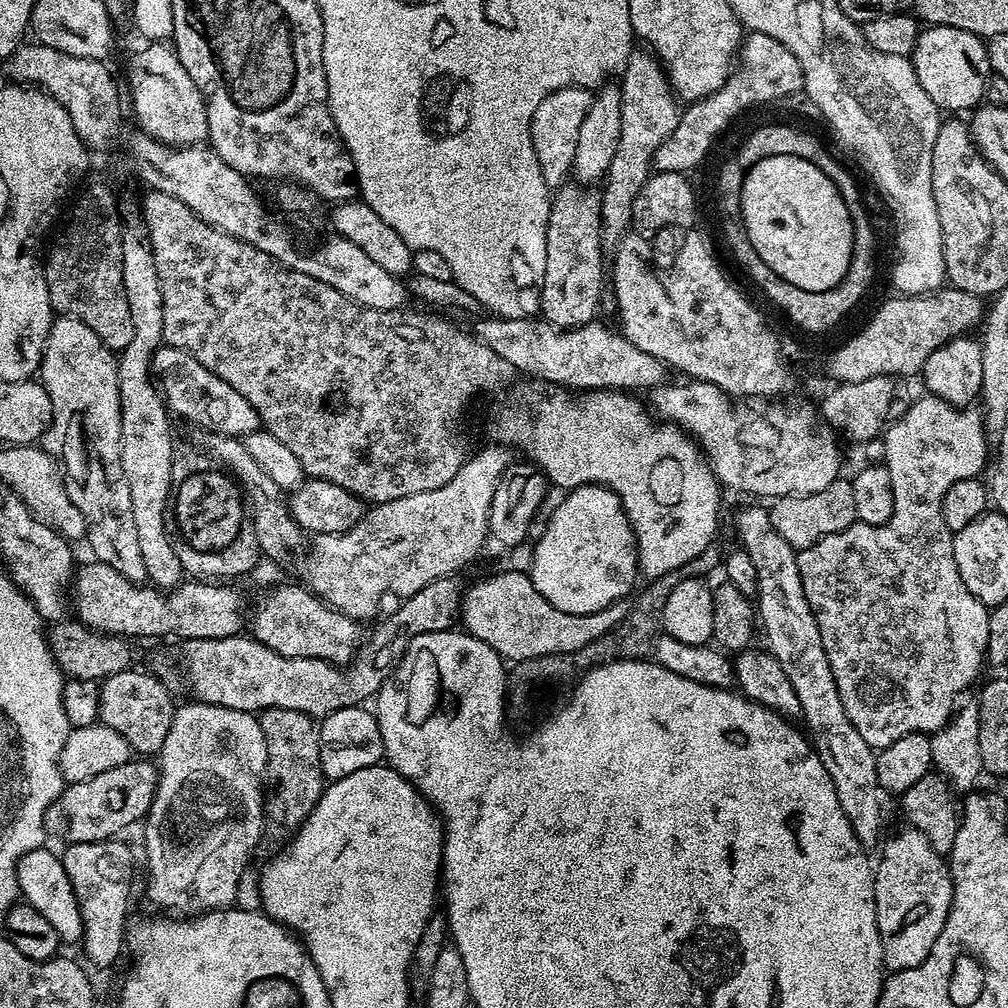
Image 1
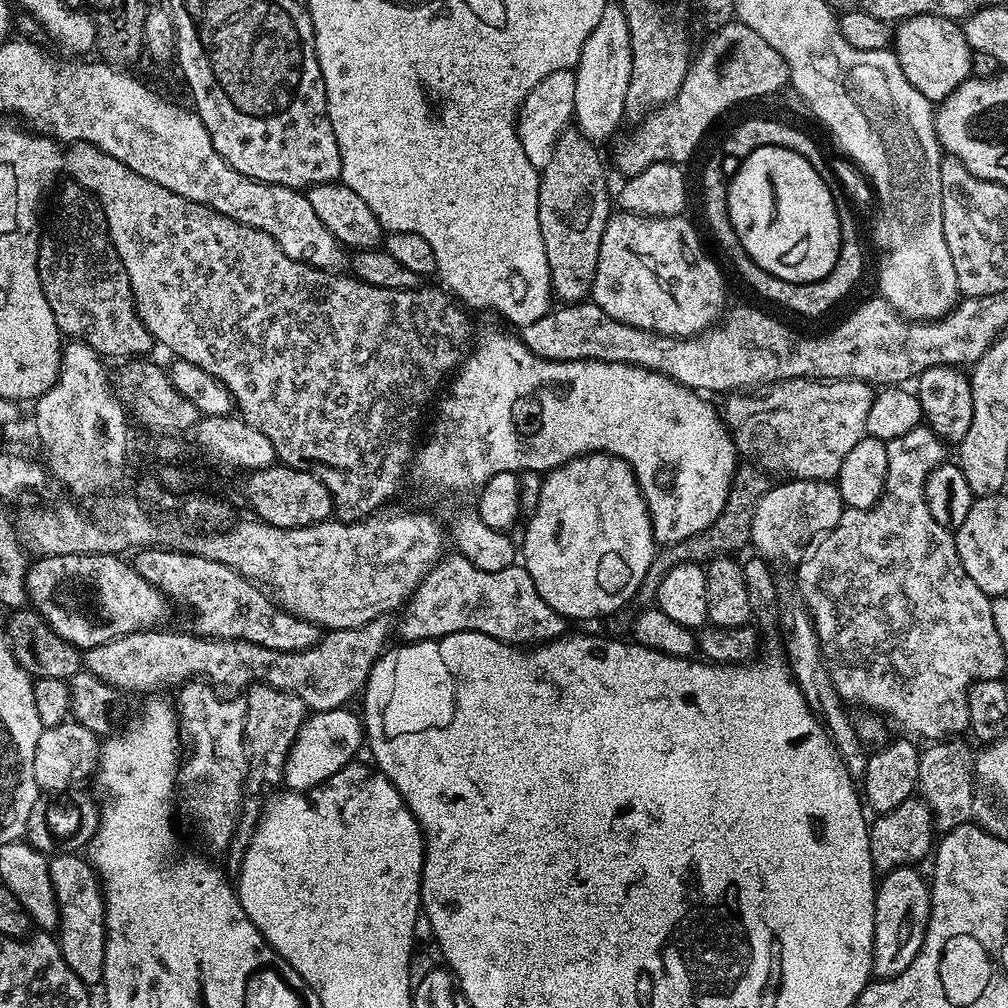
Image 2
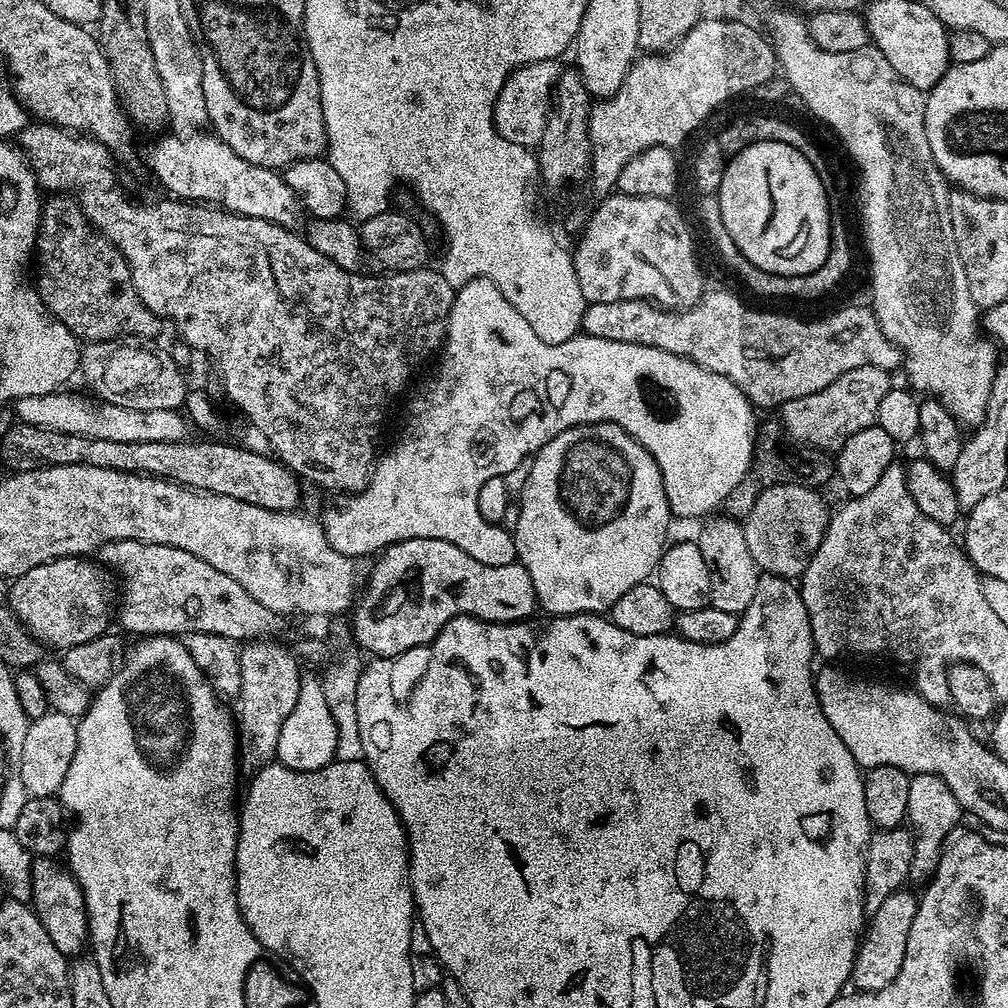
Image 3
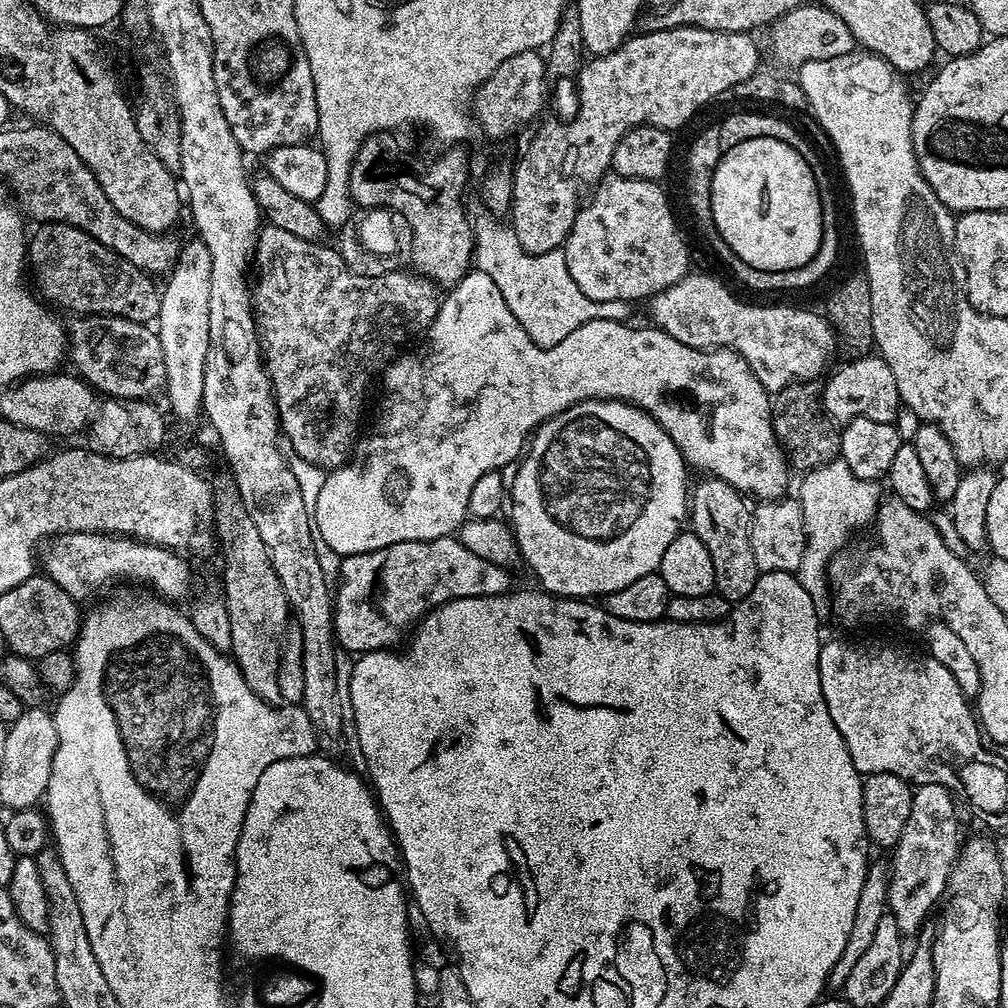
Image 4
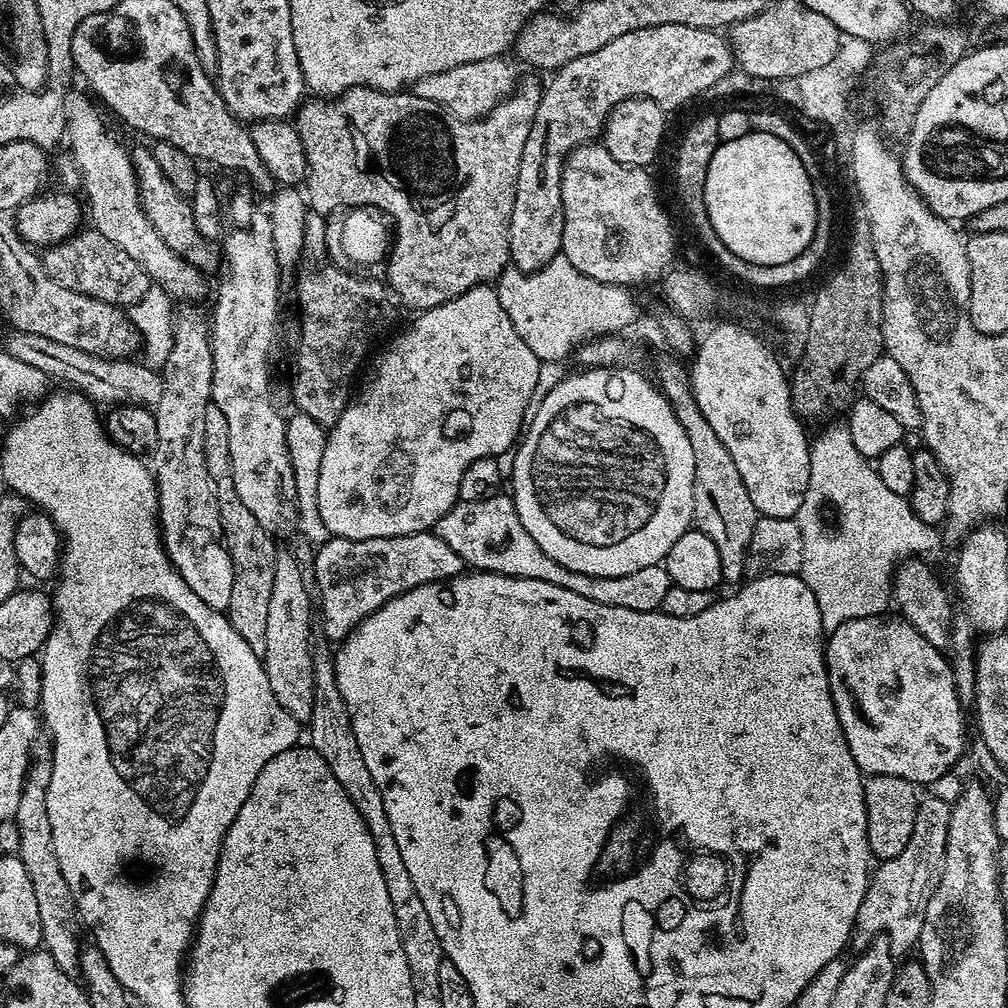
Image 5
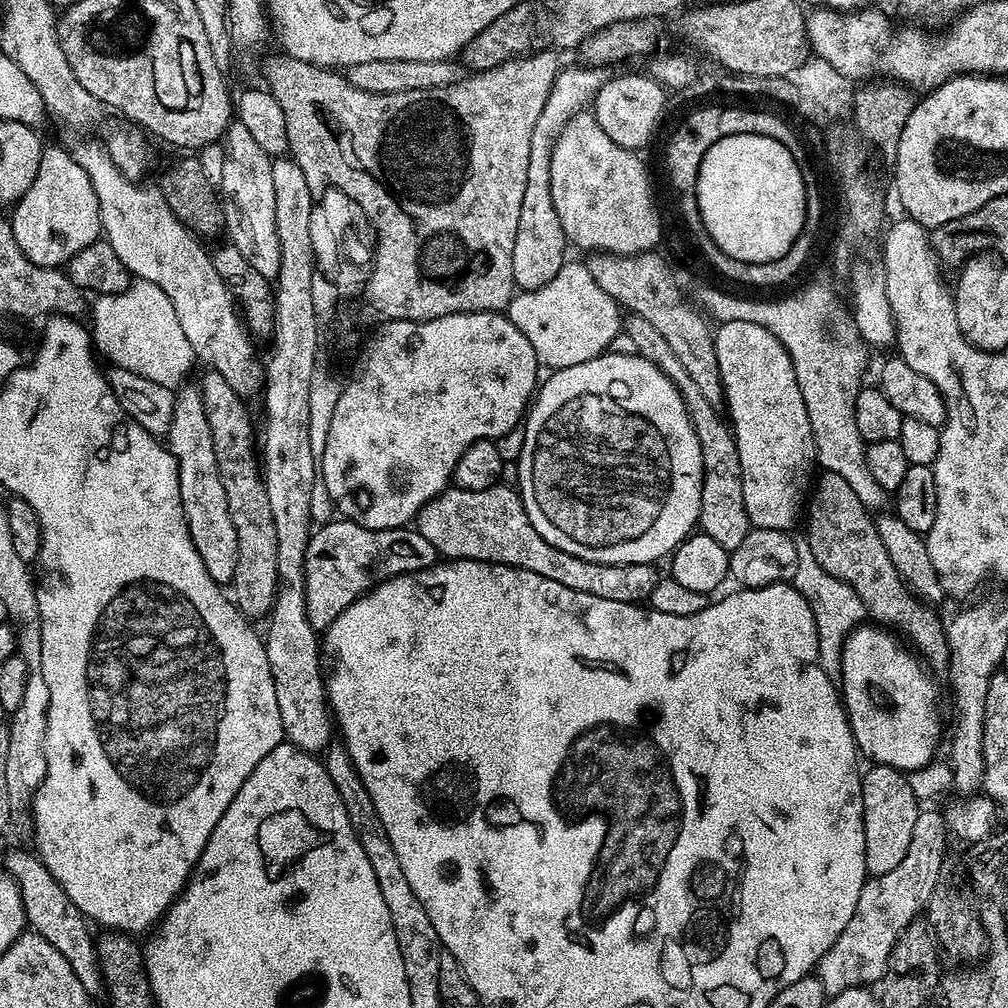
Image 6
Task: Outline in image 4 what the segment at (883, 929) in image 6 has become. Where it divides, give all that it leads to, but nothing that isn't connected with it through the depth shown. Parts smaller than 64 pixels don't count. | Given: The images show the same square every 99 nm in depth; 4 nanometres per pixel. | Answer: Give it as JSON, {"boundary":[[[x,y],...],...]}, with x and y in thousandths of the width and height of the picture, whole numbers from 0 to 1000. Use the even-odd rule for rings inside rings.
{"boundary":[[[914,778],[906,785],[903,812],[884,846],[881,871],[880,904],[889,910],[894,926],[911,924],[921,904],[934,896],[954,836],[954,817],[949,807],[950,798],[941,783],[930,778]]]}

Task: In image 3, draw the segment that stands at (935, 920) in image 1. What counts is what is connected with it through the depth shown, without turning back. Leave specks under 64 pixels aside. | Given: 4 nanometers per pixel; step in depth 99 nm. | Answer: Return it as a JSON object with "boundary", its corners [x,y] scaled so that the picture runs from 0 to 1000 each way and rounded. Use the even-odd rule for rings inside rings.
{"boundary":[[[894,883],[883,887],[883,891],[879,891],[879,895],[875,895],[875,899],[871,899],[871,903],[864,906],[845,959],[844,975],[852,983],[870,984],[875,982],[875,978],[891,970],[891,962],[895,962],[895,950],[899,950],[899,934],[903,931],[909,894],[908,888],[904,889],[901,883]]]}

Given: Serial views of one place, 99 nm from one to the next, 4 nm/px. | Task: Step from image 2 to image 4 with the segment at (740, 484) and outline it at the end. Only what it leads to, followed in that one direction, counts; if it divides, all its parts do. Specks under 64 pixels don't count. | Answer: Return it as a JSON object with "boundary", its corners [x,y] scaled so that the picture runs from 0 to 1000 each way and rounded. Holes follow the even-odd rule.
{"boundary":[[[787,379],[775,389],[769,390],[765,399],[770,435],[774,438],[783,461],[789,467],[791,464],[791,469],[800,469],[805,464],[821,460],[832,453],[833,431],[830,422],[817,412],[816,404],[812,400],[812,385],[809,380]]]}

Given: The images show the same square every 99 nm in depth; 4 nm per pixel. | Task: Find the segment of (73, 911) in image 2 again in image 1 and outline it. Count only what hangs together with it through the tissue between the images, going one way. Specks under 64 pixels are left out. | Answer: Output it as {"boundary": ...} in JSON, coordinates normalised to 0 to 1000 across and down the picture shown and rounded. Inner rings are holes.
{"boundary":[[[108,831],[93,832],[89,835],[77,835],[76,837],[66,838],[62,845],[62,852],[63,855],[63,863],[65,871],[69,873],[69,879],[73,883],[73,891],[77,897],[77,903],[80,907],[81,919],[83,920],[83,928],[81,932],[81,941],[87,947],[87,952],[95,960],[107,960],[119,948],[119,943],[122,945],[125,940],[125,921],[123,925],[123,915],[127,911],[127,841],[119,834],[119,831],[111,831],[115,833],[107,833]]]}

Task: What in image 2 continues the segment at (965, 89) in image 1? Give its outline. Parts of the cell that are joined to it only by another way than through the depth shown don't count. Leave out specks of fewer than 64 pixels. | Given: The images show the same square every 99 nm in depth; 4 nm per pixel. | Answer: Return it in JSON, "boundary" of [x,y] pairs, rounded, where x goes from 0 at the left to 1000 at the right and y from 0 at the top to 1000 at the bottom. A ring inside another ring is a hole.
{"boundary":[[[905,16],[901,20],[892,21],[887,28],[887,51],[903,85],[926,101],[938,99],[954,80],[964,75],[965,50],[958,42],[955,27],[938,16]]]}

